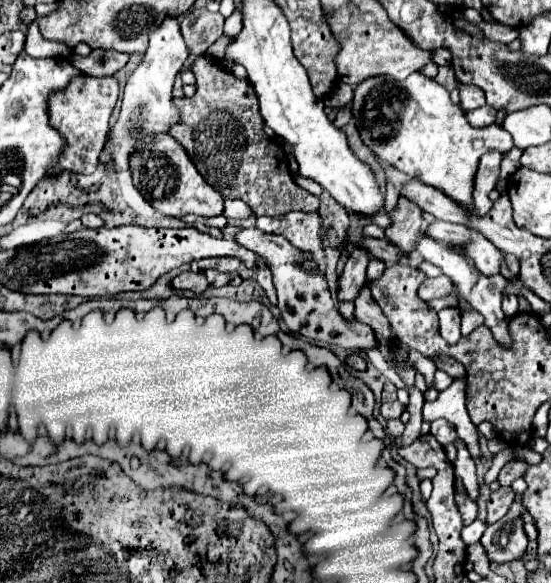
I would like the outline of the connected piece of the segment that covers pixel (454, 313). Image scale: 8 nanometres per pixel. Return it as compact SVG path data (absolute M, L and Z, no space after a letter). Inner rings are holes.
M444 307L438 311L440 317L440 333L448 343L456 343L460 339L460 309L454 307Z

